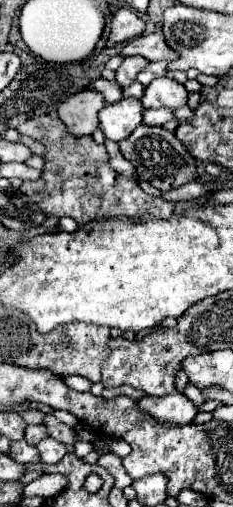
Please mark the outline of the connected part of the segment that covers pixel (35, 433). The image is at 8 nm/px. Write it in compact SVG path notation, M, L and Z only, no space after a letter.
M28 426L26 428L26 442L30 442L32 446L36 446L38 442L42 442L42 438L48 438L48 430L44 426Z

